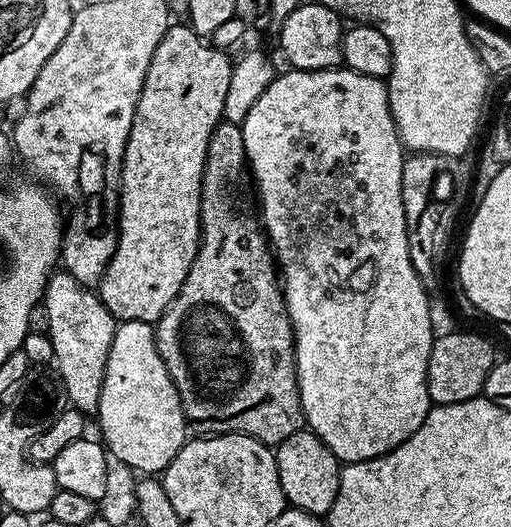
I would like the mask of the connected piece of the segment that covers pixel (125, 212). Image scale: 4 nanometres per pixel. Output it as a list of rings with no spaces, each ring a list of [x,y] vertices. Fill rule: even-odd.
[[[188,24],[170,25],[169,31],[163,36],[159,48],[155,48],[155,56],[151,56],[151,64],[147,68],[147,76],[143,80],[143,92],[139,96],[139,104],[135,108],[135,120],[131,124],[131,136],[127,140],[127,148],[123,156],[123,172],[121,173],[121,205],[119,207],[119,233],[115,256],[107,264],[107,272],[99,287],[101,303],[113,313],[113,317],[121,322],[156,323],[163,312],[175,300],[179,288],[183,288],[183,280],[187,280],[187,272],[191,272],[191,264],[201,246],[201,181],[205,171],[207,144],[215,132],[215,128],[224,119],[224,100],[228,84],[231,81],[234,63],[224,49],[210,44],[202,35],[193,31]]]

